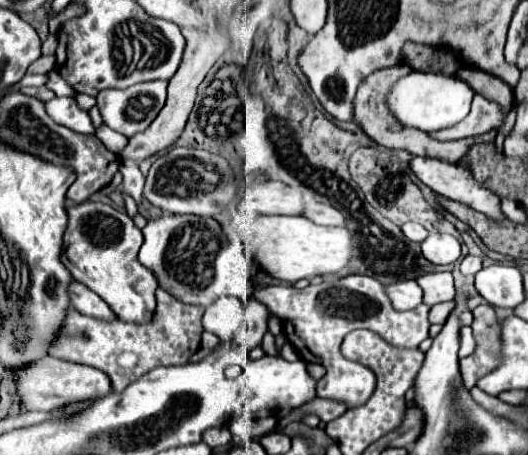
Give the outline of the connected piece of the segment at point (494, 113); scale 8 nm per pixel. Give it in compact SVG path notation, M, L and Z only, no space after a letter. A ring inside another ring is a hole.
M475 92L475 98L473 98L473 108L471 108L471 114L459 122L457 126L451 126L451 128L445 128L445 130L437 130L429 136L437 138L437 140L459 140L459 138L469 138L469 136L477 136L477 134L483 134L483 132L489 132L493 128L501 128L505 116L503 112L499 110L499 106L495 102L489 102L486 98L483 98L479 92Z

